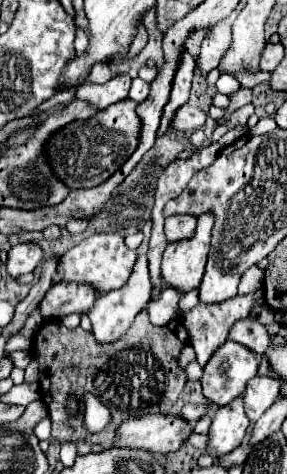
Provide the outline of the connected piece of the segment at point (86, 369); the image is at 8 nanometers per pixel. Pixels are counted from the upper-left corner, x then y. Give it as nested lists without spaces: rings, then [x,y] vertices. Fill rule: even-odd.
[[[145,307],[135,317],[127,335],[109,345],[97,345],[92,333],[80,326],[73,330],[67,329],[59,321],[55,319],[43,323],[35,335],[35,353],[39,355],[41,363],[41,393],[53,421],[51,435],[59,443],[75,441],[79,453],[99,451],[113,445],[117,435],[115,427],[119,427],[123,421],[151,413],[169,413],[187,381],[185,371],[177,363],[177,357],[187,345],[189,333],[187,329],[183,329],[179,319],[173,319],[175,329],[169,329],[167,325],[157,327],[149,321]],[[85,391],[97,395],[99,401],[103,401],[113,413],[111,425],[95,435],[83,427],[81,407],[79,415],[71,415],[71,419],[67,413],[69,397],[83,397]]]

